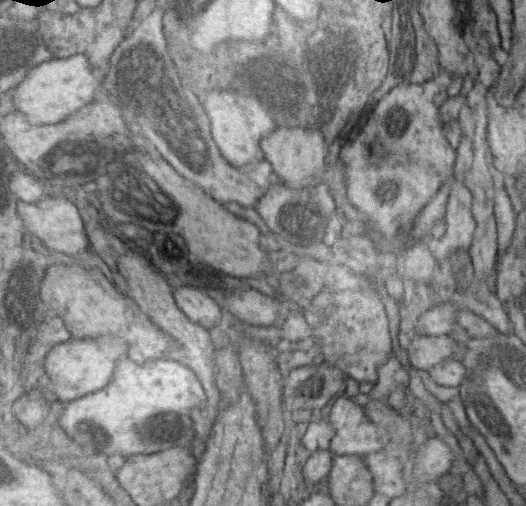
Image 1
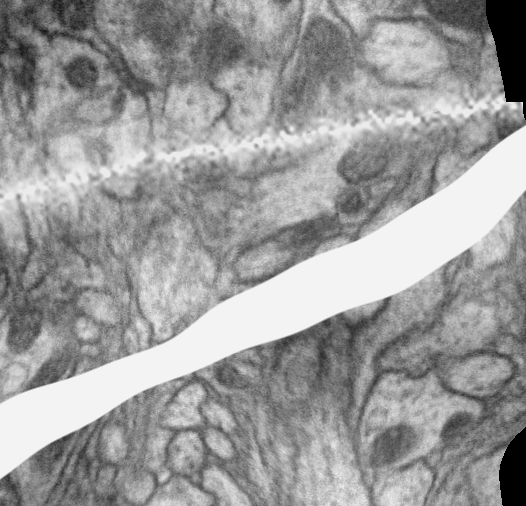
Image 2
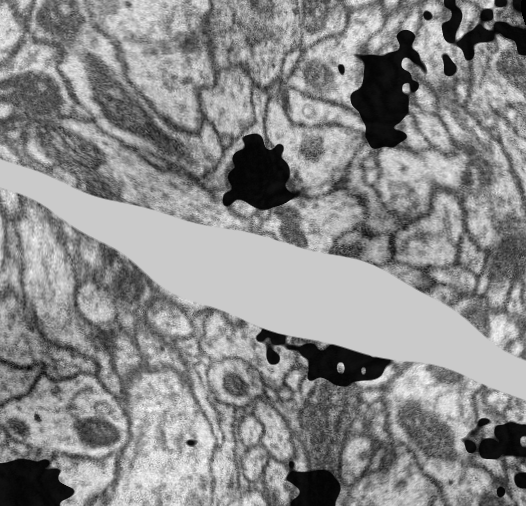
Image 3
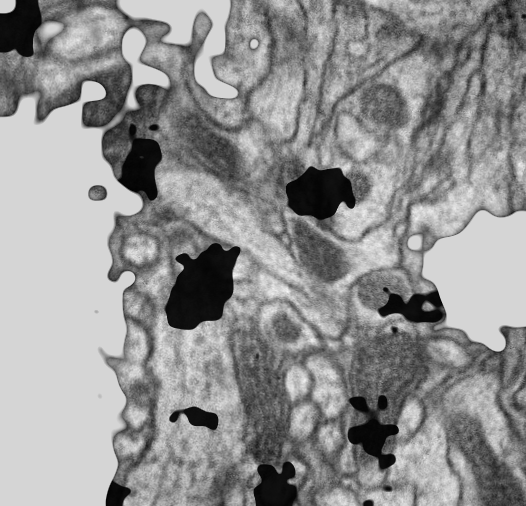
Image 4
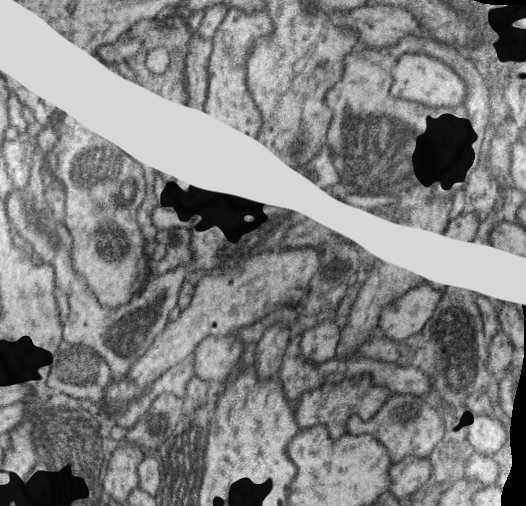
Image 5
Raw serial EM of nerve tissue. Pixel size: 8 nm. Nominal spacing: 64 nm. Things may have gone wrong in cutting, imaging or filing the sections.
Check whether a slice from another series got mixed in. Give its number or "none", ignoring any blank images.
none

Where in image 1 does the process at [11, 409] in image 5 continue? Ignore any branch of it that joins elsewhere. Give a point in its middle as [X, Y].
[448, 374]

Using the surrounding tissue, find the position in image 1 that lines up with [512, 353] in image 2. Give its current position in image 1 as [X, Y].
[53, 340]

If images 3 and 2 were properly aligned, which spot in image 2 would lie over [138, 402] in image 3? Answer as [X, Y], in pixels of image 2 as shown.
[342, 420]

